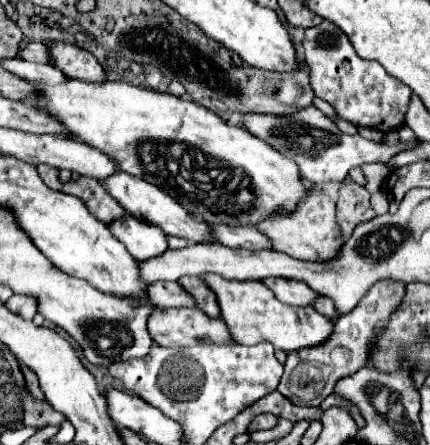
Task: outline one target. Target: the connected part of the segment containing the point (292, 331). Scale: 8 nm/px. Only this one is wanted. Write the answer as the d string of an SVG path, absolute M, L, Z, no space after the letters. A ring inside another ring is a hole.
M204 274L202 278L218 296L222 320L228 324L238 344L256 346L258 342L270 342L284 352L296 352L306 346L320 346L320 342L326 342L332 334L334 324L330 318L322 316L312 306L284 306L262 280L224 280L216 274Z

